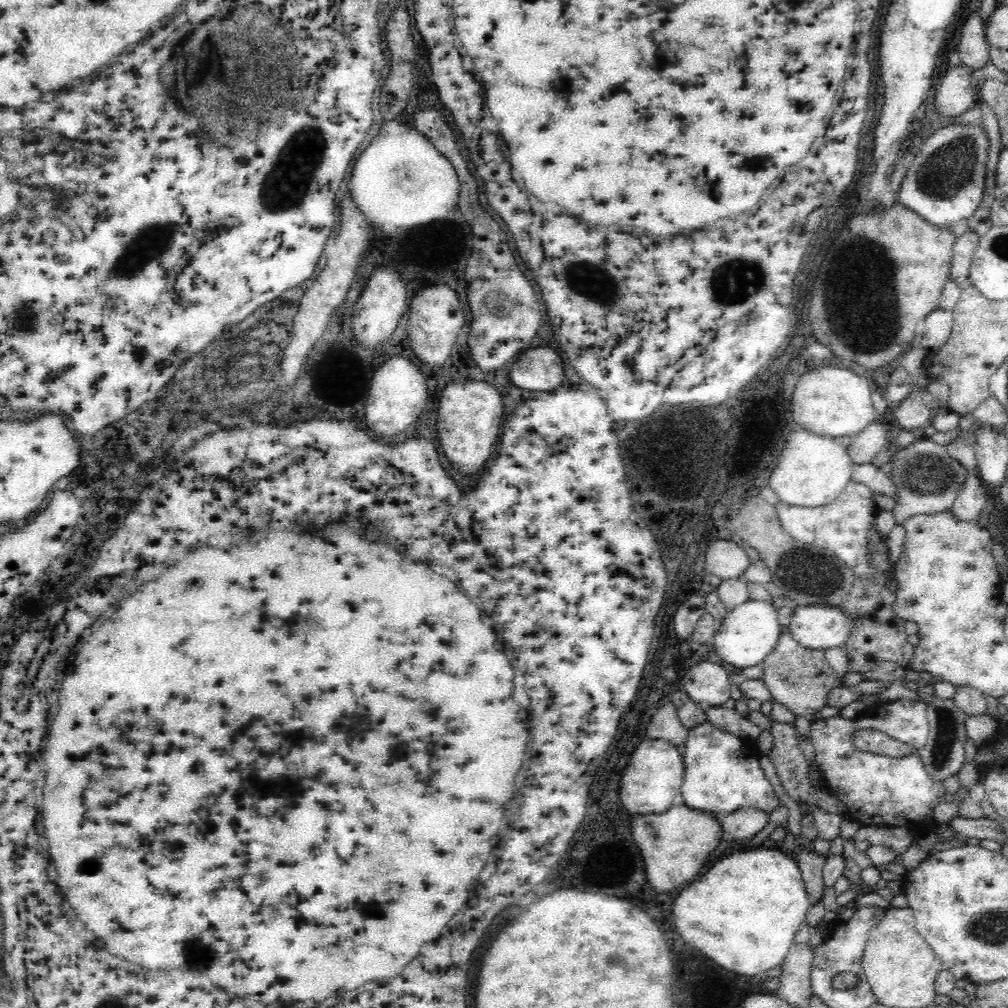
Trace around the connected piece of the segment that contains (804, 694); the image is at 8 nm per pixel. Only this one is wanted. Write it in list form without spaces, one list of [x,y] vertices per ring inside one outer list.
[[[782,626],[782,632],[774,650],[762,662],[762,680],[772,700],[790,709],[796,716],[812,718],[816,711],[826,706],[826,699],[831,688],[840,685],[840,679],[828,665],[824,650],[810,650],[800,646],[786,626]]]

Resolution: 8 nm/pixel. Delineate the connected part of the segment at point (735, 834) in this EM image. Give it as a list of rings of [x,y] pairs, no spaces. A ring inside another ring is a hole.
[[[742,807],[720,817],[722,840],[748,839],[769,823],[769,813],[756,807]]]

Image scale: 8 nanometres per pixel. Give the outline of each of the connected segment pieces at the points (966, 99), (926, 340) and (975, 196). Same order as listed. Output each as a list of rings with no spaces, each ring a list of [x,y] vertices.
[[[965,64],[950,66],[946,70],[934,99],[934,109],[941,116],[957,117],[978,103],[976,88],[970,84],[973,72]]]
[[[936,308],[929,312],[925,318],[925,325],[921,337],[916,343],[925,349],[938,349],[944,346],[953,325],[952,311]]]
[[[953,123],[939,128],[923,141],[922,150],[914,154],[914,160],[902,180],[898,190],[898,203],[912,209],[924,217],[929,223],[940,228],[952,228],[952,224],[960,219],[967,219],[977,210],[982,194],[984,194],[984,179],[986,176],[986,160],[988,160],[990,142],[982,124],[975,125]]]

